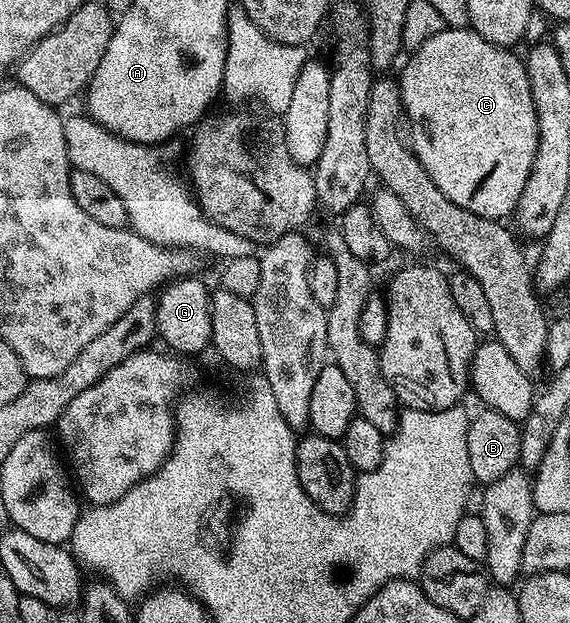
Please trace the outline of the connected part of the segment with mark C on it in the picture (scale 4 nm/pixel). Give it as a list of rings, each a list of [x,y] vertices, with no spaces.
[[[447,28],[436,32],[436,36],[432,36],[429,40],[424,40],[424,44],[420,44],[420,48],[416,48],[407,57],[410,59],[407,60],[406,67],[398,78],[404,118],[408,123],[408,145],[420,160],[424,172],[428,172],[432,184],[436,184],[436,188],[440,188],[440,192],[444,192],[444,196],[448,196],[452,204],[460,204],[460,208],[468,212],[476,212],[476,216],[499,220],[509,219],[513,215],[516,204],[520,200],[520,192],[524,192],[524,184],[528,184],[528,176],[532,172],[538,147],[538,121],[536,108],[532,104],[532,88],[528,84],[526,63],[519,55],[517,58],[514,53],[513,49],[486,42],[484,36],[469,28]]]

